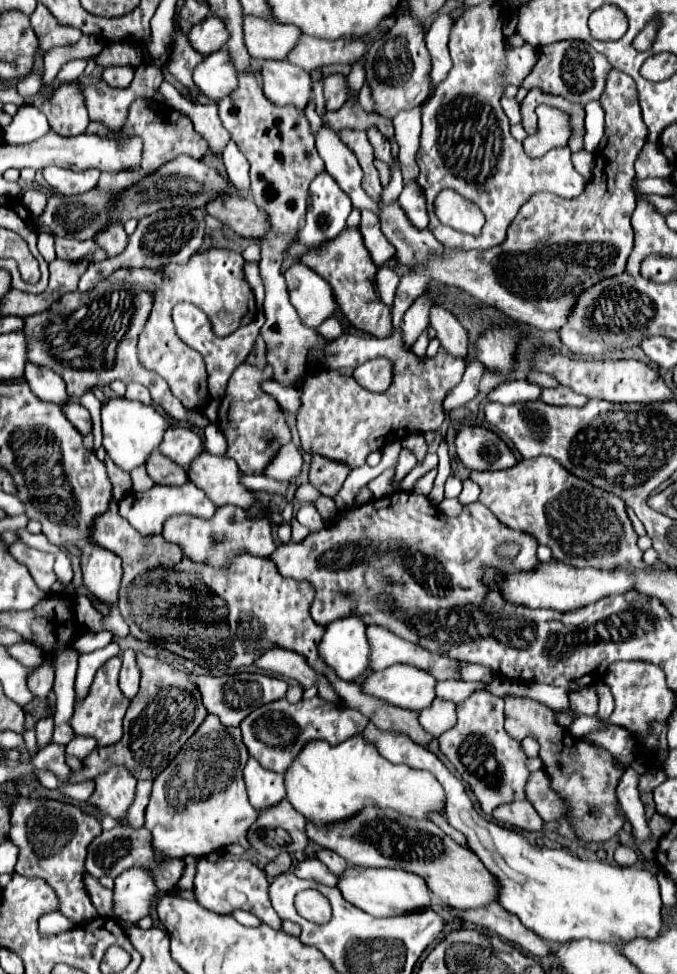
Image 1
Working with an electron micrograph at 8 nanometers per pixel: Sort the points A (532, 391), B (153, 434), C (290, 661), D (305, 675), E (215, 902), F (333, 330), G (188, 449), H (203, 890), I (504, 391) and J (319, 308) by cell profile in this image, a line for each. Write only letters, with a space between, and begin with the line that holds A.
A I
B
C D
E H
F
G
J

